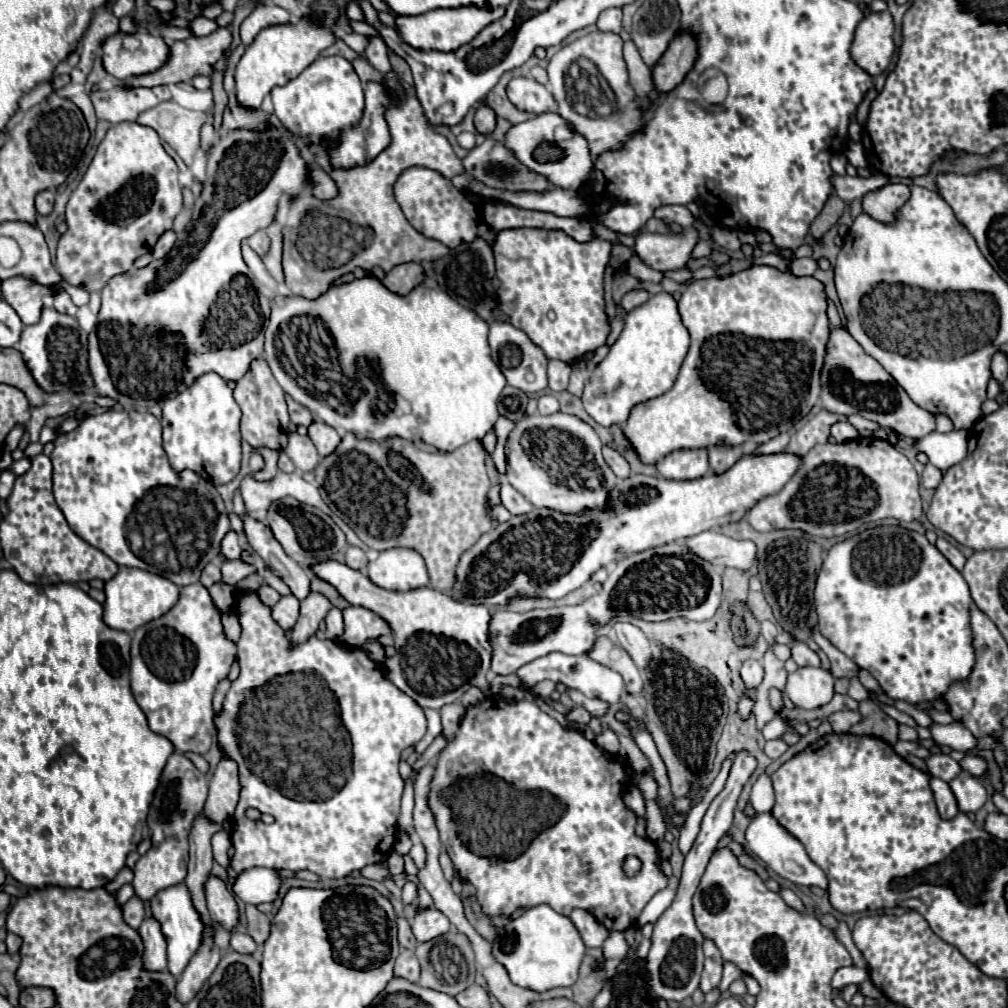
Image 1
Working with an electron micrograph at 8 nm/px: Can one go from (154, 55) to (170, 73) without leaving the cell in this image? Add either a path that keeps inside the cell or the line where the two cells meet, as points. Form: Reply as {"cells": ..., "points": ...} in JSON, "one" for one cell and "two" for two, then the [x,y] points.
{"cells":"two","points":[[126,83],[131,78],[147,75],[161,69],[168,62],[171,53],[169,50],[170,45]]}

